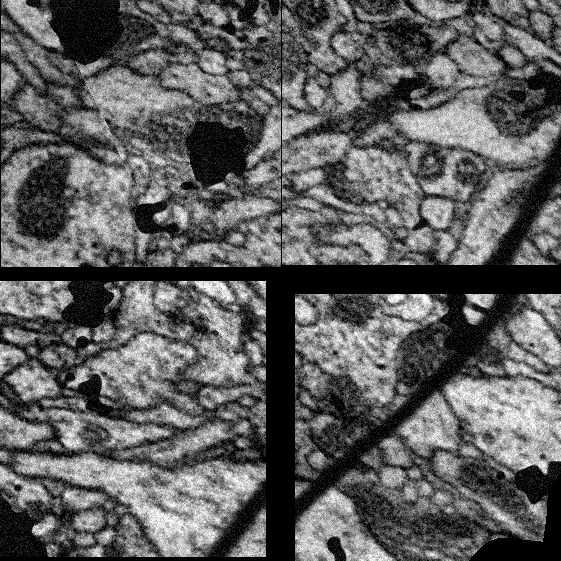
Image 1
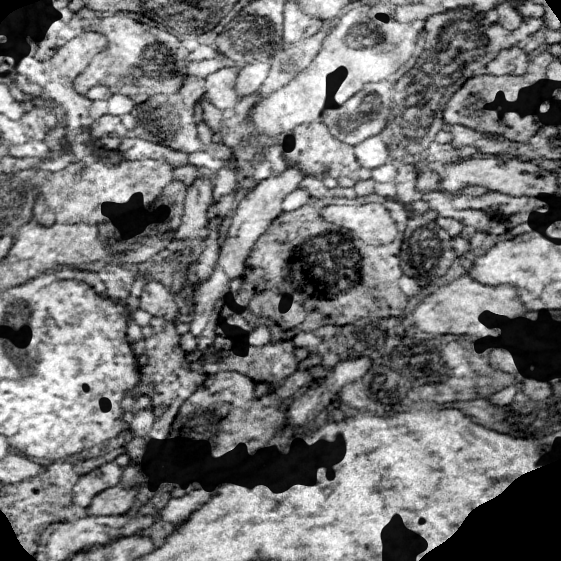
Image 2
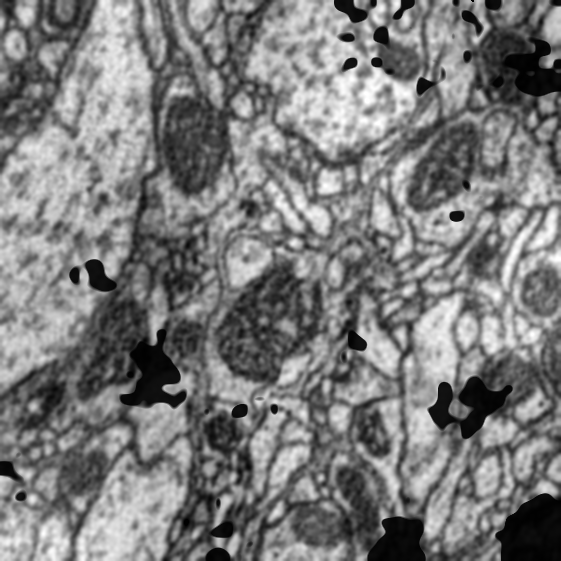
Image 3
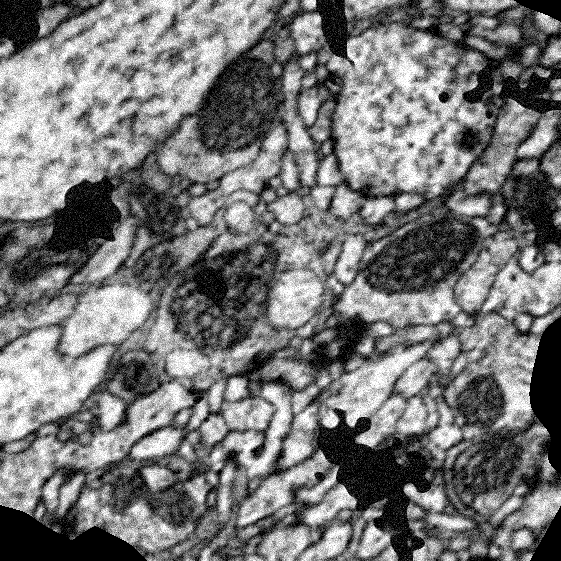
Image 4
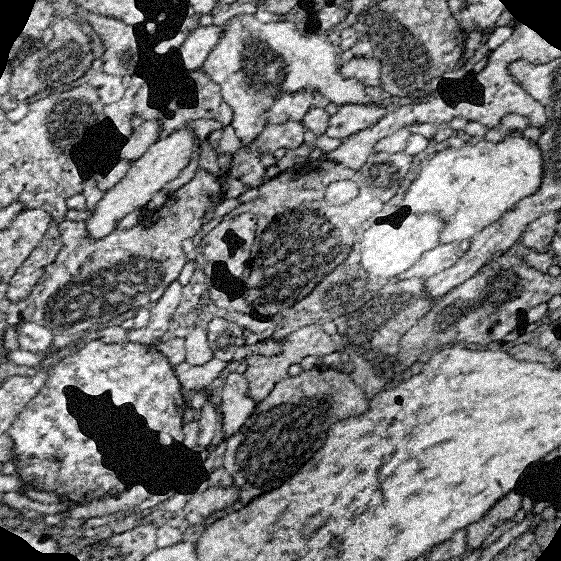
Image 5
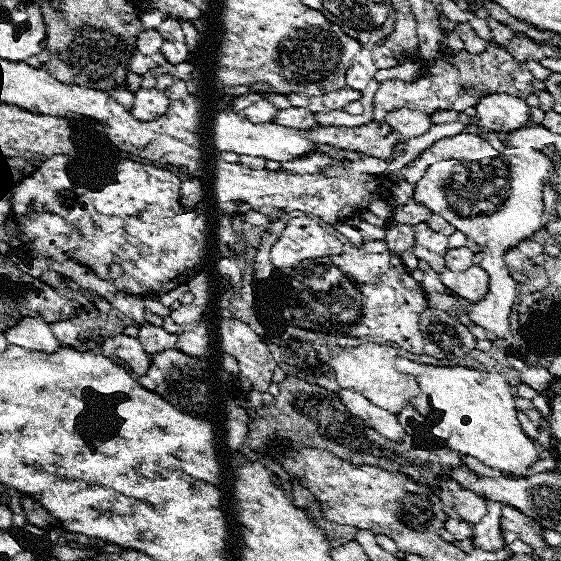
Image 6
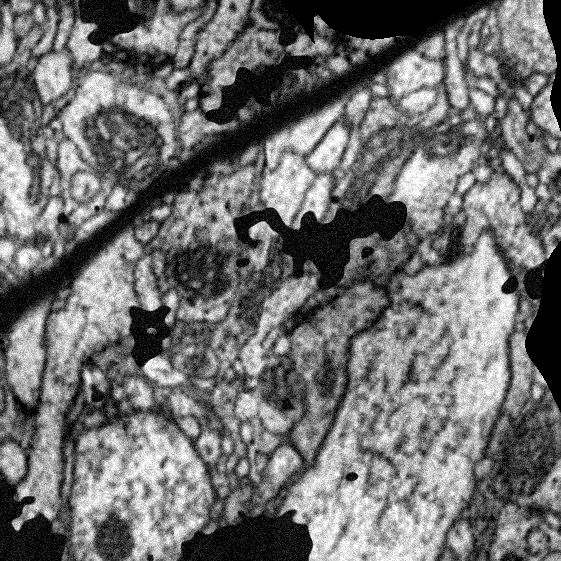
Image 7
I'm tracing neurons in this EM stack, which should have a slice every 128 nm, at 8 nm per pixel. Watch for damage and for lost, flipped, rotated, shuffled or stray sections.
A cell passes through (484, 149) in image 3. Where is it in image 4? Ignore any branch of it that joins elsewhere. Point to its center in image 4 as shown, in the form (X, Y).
(474, 285)

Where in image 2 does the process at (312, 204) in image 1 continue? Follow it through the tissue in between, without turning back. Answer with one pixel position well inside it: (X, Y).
(293, 201)

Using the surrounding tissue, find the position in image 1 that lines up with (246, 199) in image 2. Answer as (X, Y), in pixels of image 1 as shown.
(302, 171)

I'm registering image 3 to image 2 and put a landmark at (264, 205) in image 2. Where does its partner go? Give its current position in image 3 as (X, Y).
(360, 298)

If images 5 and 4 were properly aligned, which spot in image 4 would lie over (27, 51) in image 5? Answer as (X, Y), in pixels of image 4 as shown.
(532, 473)

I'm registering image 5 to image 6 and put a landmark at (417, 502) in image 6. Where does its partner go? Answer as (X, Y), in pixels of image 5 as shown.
(506, 277)

